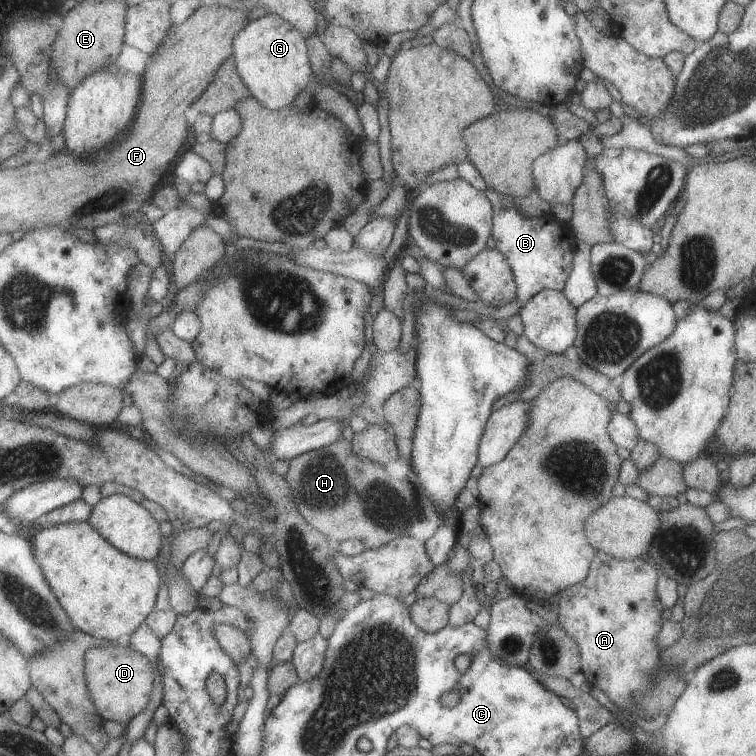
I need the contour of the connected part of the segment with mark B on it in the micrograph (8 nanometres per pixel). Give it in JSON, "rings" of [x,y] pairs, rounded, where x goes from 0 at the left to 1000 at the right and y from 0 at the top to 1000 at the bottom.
{"rings":[[[644,249],[639,257],[651,275],[648,311],[653,328],[668,340],[673,351],[683,378],[681,396],[687,409],[692,407],[698,394],[716,384],[731,382],[742,386],[755,362],[759,335],[754,332],[755,325],[742,308],[741,295],[726,294],[721,287],[700,288],[689,284],[681,275],[677,261],[652,250]]]}

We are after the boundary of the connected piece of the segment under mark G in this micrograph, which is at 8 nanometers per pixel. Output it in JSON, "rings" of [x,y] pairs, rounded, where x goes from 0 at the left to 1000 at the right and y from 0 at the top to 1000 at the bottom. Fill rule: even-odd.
{"rings":[[[354,16],[349,22],[331,29],[315,45],[310,61],[312,67],[308,75],[320,106],[333,126],[354,144],[366,147],[386,139],[401,119],[419,107],[405,48],[368,19]]]}

